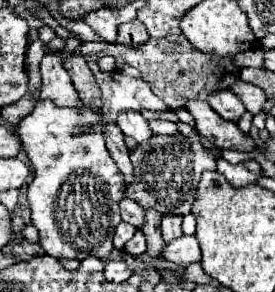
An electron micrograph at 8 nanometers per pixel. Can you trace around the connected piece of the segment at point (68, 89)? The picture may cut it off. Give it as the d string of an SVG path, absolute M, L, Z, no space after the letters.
M52 50L46 52L46 56L40 62L40 74L42 74L40 98L50 98L58 106L82 106L78 102L78 92L56 52Z

